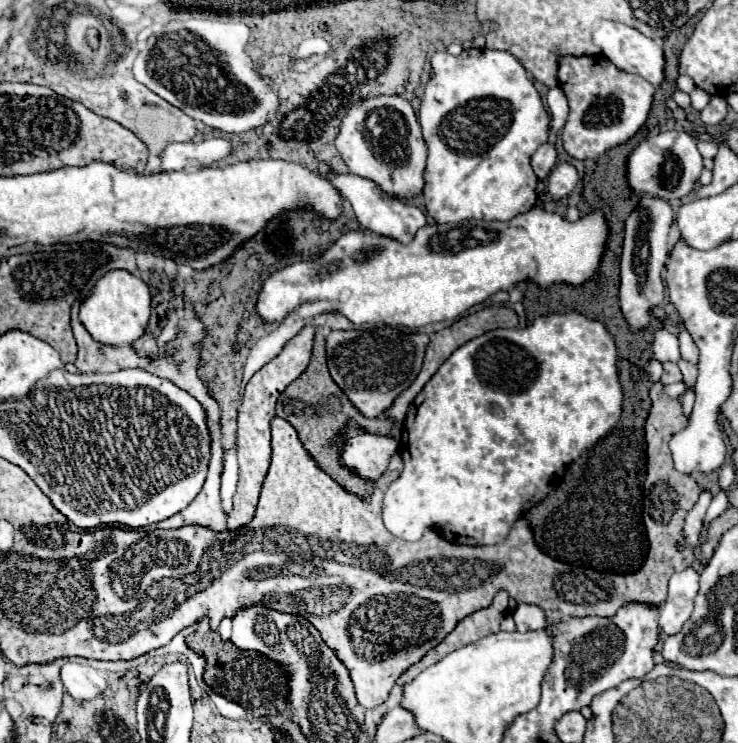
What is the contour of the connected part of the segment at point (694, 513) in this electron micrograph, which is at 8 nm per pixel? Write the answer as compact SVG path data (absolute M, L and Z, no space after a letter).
M702 492L700 500L694 504L694 508L688 512L686 522L684 522L684 530L682 530L682 544L678 548L700 548L702 544L702 522L706 516L706 510L710 506L710 492Z

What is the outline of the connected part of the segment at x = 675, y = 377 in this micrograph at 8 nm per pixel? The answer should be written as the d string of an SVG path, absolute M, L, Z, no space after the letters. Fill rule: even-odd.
M666 362L666 364L662 364L662 366L664 366L664 374L662 374L660 382L662 382L664 386L668 386L668 384L674 384L674 382L682 380L682 374L680 374L680 370L678 370L678 366L676 366L676 364Z

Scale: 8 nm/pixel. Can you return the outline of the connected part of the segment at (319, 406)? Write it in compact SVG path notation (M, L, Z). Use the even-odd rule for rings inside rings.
M324 328L316 330L314 348L312 348L312 360L310 360L308 368L304 370L304 374L300 378L296 378L280 394L280 400L276 402L276 416L288 420L296 428L304 448L312 454L312 458L318 462L318 466L328 476L332 476L348 492L358 494L364 500L368 500L368 496L370 496L370 492L374 488L374 482L372 480L360 480L360 476L356 476L356 472L348 472L348 468L344 468L340 464L340 448L336 448L336 444L332 444L332 440L336 440L336 436L340 436L340 432L344 432L344 424L348 424L350 420L354 420L362 430L372 432L376 436L388 436L388 434L392 434L394 428L400 428L400 424L396 420L392 420L392 418L366 418L348 400L348 396L344 396L340 386L328 374L326 350L324 350Z

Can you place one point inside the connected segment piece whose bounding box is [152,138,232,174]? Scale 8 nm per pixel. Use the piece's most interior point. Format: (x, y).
(177, 156)

